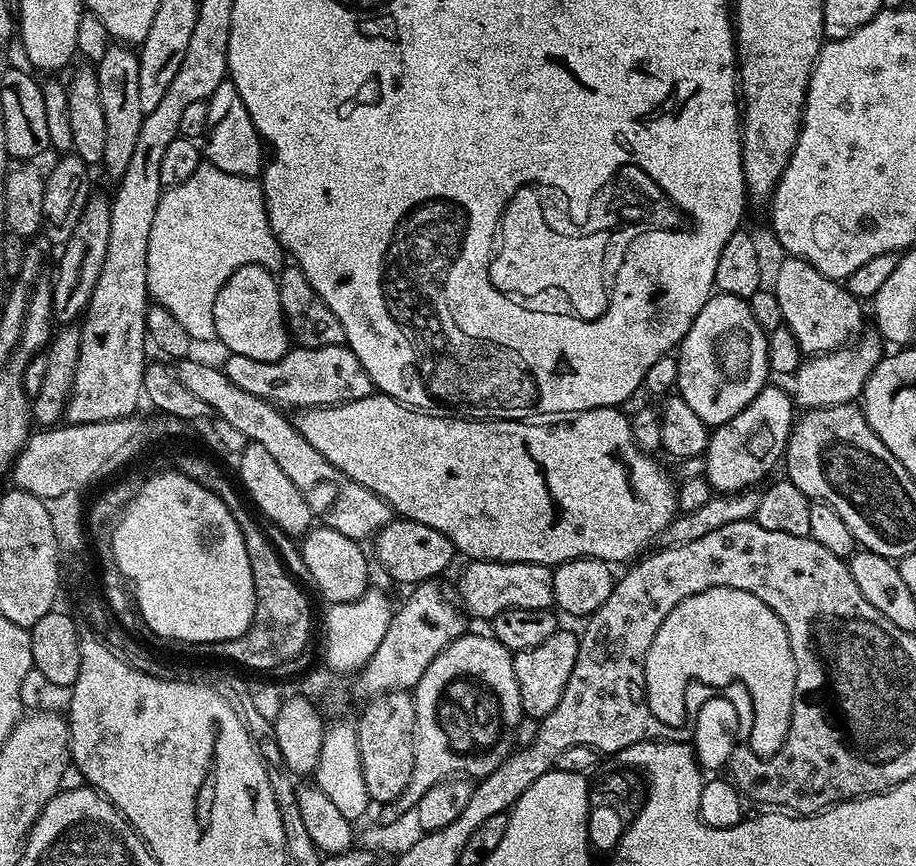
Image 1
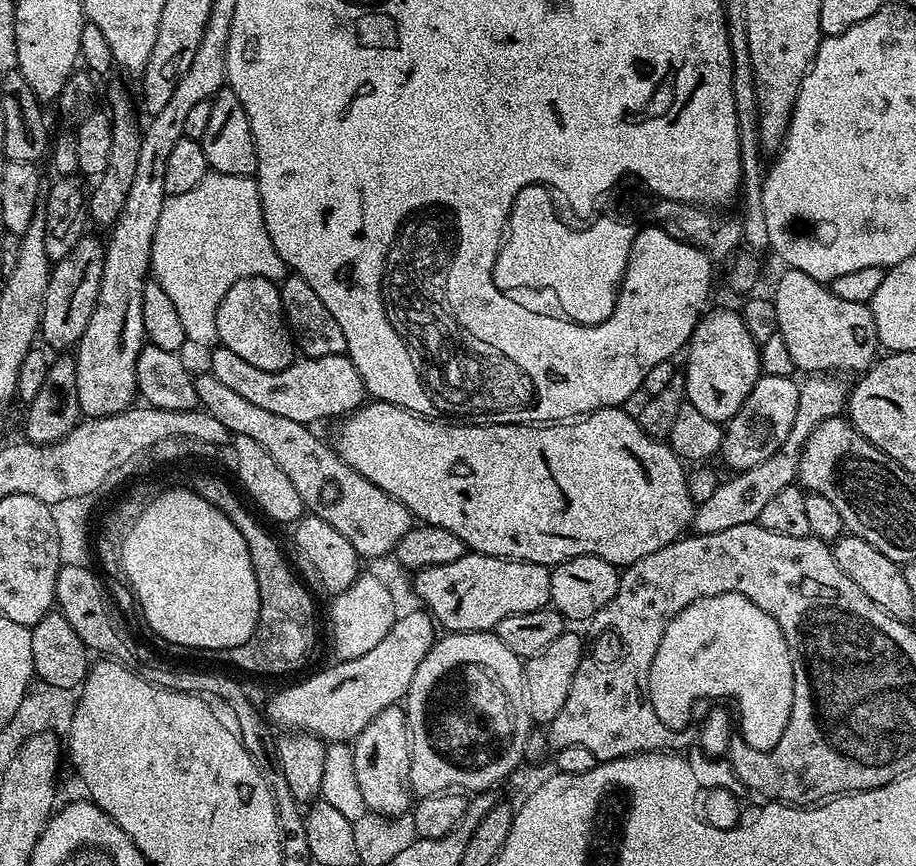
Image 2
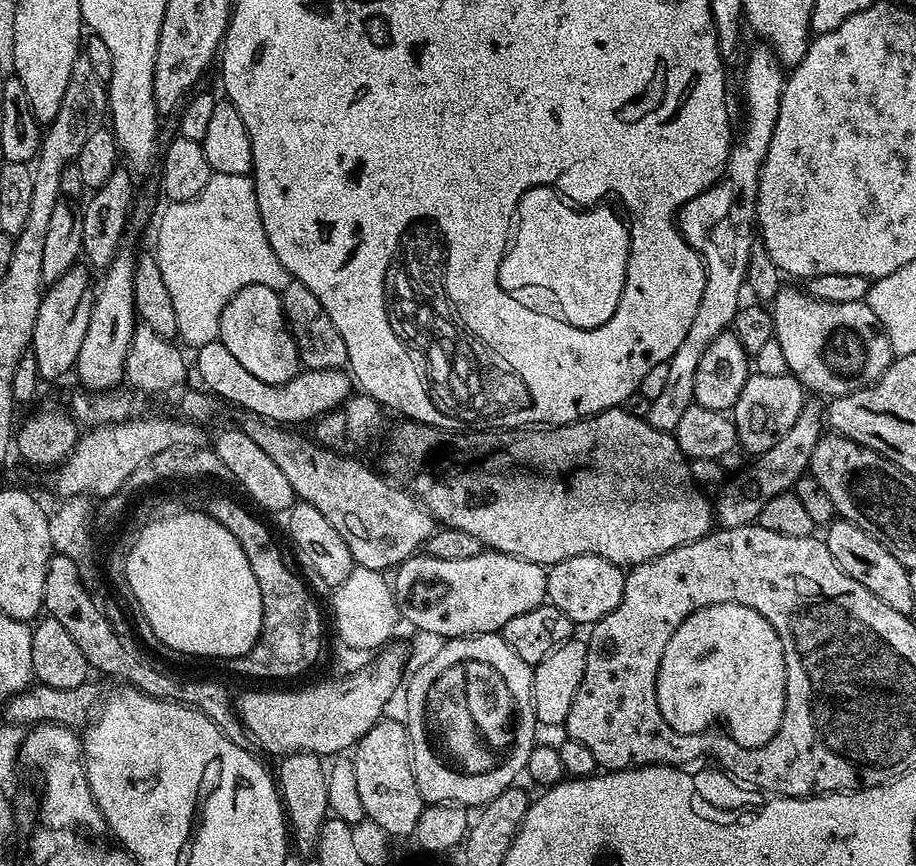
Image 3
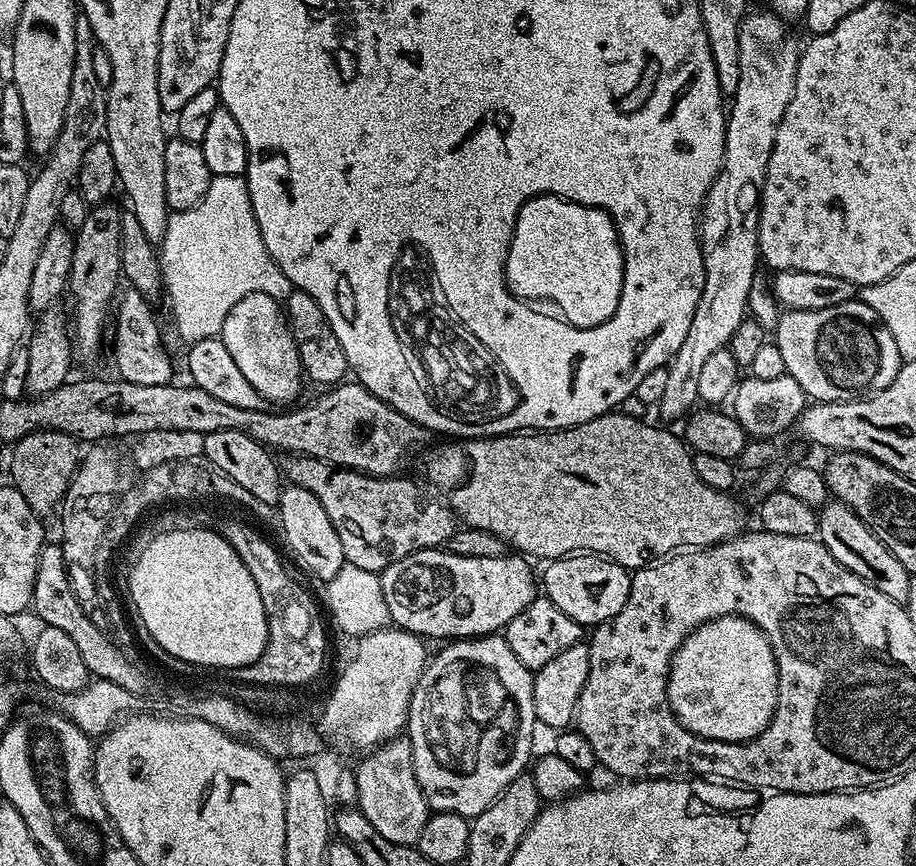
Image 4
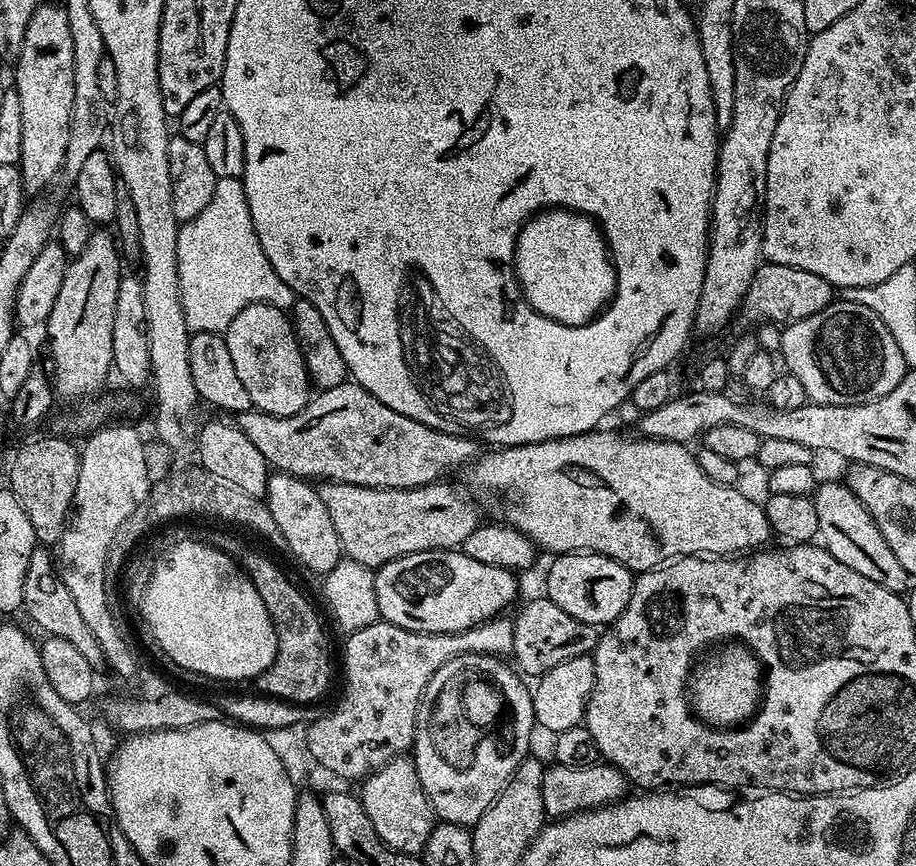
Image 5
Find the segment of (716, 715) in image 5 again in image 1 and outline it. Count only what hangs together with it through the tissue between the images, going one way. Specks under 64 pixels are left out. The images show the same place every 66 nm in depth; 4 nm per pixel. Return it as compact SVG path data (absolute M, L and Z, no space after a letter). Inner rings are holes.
M702 590L678 602L678 606L666 614L666 622L658 626L658 634L654 634L654 642L650 642L650 651L646 654L646 676L650 676L650 684L656 686L656 680L652 678L658 672L660 654L666 658L668 652L678 652L672 654L672 658L686 660L686 650L692 652L690 660L696 662L694 670L706 680L724 684L732 677L743 677L753 694L761 698L772 696L772 712L760 709L756 729L752 731L752 740L747 747L762 757L778 754L790 730L796 681L794 654L782 618L778 618L762 598L754 598L754 594L746 590Z

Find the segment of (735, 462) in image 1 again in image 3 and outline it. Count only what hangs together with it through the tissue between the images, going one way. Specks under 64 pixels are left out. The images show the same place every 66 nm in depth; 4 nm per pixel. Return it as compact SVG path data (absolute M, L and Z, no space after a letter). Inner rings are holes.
M749 373L738 402L730 410L732 421L736 423L737 445L750 456L757 456L770 450L770 447L774 446L778 439L785 437L787 431L794 426L805 402L806 389L791 373L781 377ZM756 408L765 408L772 415L768 424L760 424L760 412Z

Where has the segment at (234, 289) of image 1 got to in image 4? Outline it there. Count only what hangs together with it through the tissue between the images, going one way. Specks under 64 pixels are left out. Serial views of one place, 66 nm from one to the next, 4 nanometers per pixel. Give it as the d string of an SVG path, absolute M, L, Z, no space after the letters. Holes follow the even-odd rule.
M246 294L242 302L234 305L234 310L226 314L226 322L222 322L220 341L226 346L230 358L242 370L243 376L249 380L250 386L258 390L265 401L276 406L284 406L300 392L300 359L298 346L294 342L294 334L288 329L286 313L281 301L270 298L270 294Z

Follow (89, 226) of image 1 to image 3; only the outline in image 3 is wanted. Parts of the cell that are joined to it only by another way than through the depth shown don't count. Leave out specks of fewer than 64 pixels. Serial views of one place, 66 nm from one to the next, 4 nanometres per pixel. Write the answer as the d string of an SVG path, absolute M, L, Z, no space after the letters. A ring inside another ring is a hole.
M77 262L66 270L66 274L62 274L62 278L43 289L30 345L38 361L41 381L56 380L67 372L69 375L76 367L78 350L82 350L82 342L86 338L86 326L90 326L94 299L94 276L92 280L91 274L87 263Z

